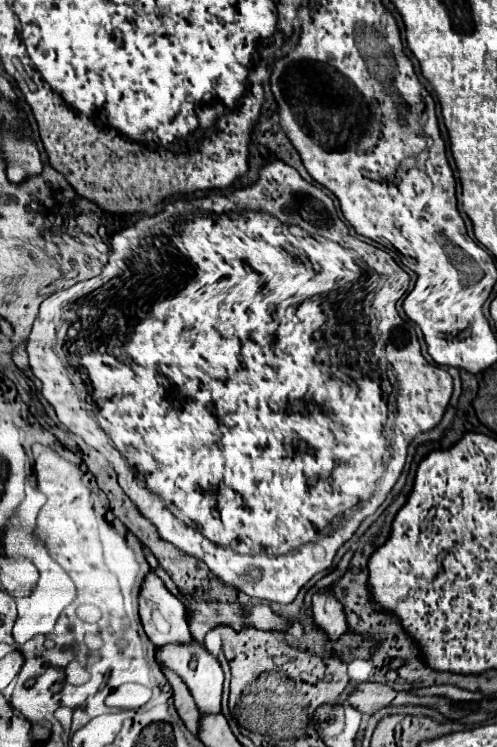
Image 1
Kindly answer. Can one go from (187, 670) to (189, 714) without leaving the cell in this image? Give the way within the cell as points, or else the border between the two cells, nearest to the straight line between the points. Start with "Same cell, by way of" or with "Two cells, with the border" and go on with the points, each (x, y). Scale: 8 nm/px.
Two cells, with the border (162, 665), (172, 669), (180, 676), (184, 684), (190, 689), (196, 706), (200, 709), (201, 713)

